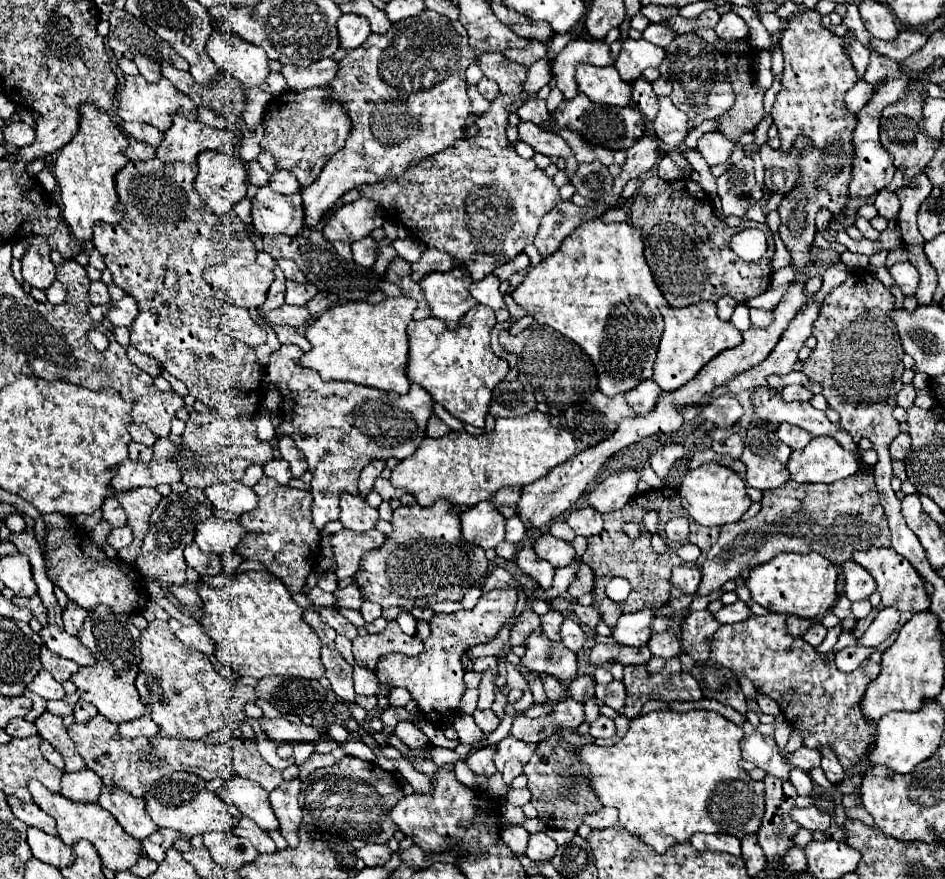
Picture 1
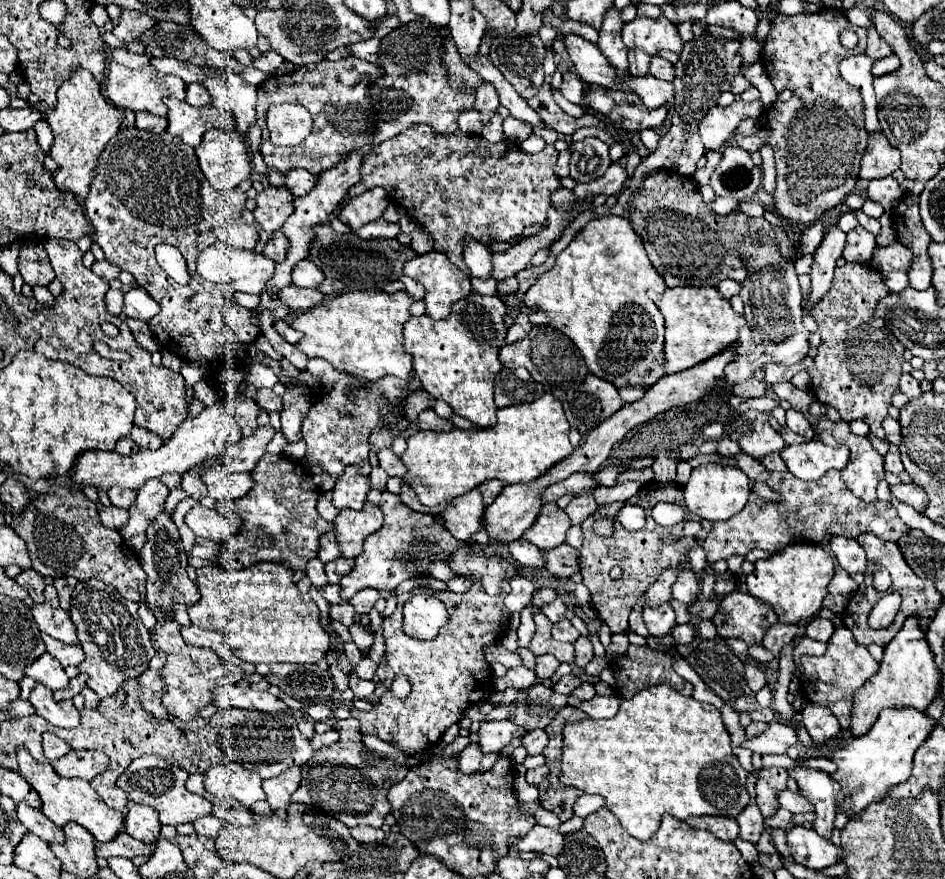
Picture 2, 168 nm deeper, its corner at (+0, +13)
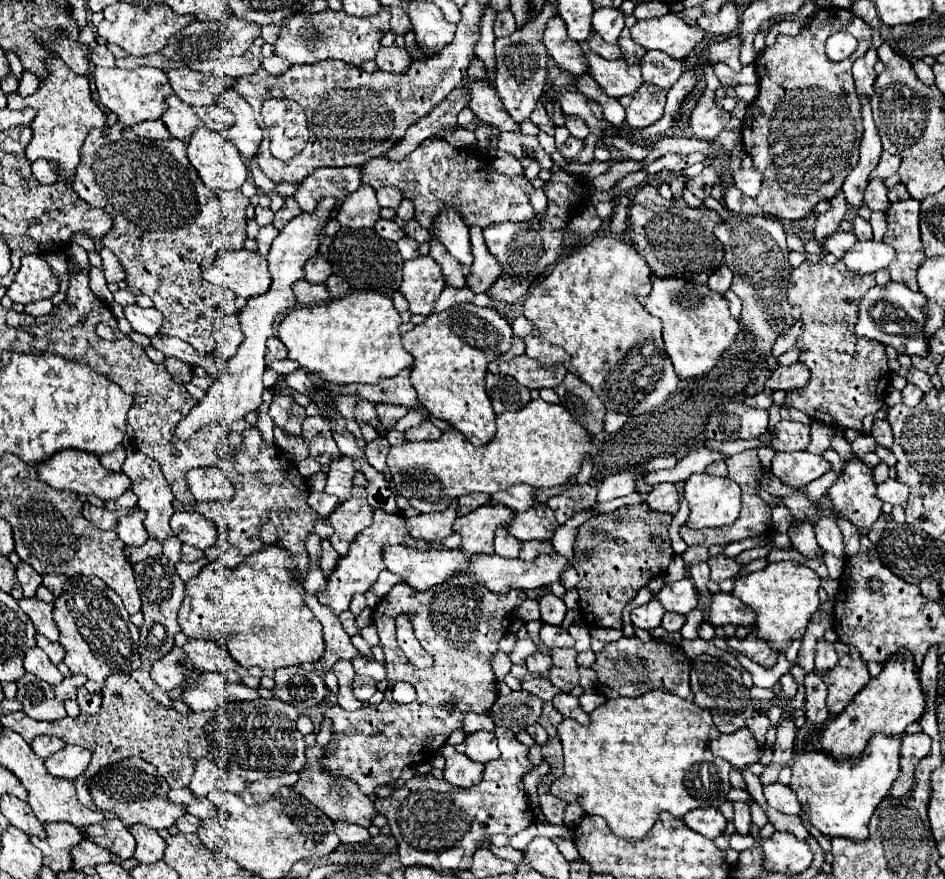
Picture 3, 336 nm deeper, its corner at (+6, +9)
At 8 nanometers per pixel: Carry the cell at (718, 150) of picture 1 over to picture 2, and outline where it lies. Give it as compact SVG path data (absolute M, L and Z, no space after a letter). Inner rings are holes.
M734 101L730 107L712 107L700 121L700 137L704 141L704 147L720 151L732 139L734 129L740 121L746 117L758 117L762 109L762 101Z

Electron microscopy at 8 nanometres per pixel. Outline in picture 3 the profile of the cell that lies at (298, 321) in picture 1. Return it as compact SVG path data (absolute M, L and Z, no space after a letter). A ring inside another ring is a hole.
M302 279L302 281L296 281L292 289L294 289L298 303L302 303L302 305L316 305L316 303L330 299L326 283L310 283L310 281Z

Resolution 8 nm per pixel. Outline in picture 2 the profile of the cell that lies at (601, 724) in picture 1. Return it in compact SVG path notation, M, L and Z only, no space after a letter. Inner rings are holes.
M596 695L590 701L576 701L574 697L570 697L570 705L582 709L584 713L588 713L588 717L592 719L610 719L614 713L618 713L620 707L620 697L618 695L610 695L610 697L600 697Z

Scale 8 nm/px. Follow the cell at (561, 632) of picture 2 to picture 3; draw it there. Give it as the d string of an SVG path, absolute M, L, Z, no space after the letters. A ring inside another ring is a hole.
M542 625L540 629L540 639L548 649L554 647L564 647L564 649L572 649L574 647L574 639L560 627L556 625Z

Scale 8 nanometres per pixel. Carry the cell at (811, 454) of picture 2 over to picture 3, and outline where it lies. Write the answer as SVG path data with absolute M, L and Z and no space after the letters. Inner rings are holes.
M806 451L776 453L772 459L774 477L790 487L804 487L828 473L830 469L832 465L822 455L812 455Z

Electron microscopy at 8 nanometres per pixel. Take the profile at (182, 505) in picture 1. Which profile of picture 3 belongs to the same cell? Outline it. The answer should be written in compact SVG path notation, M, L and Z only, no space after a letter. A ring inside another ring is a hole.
M160 557L160 559L146 559L146 561L140 561L134 565L134 579L136 579L136 585L138 585L138 591L140 591L140 599L142 599L142 615L144 615L144 625L140 627L140 641L138 641L138 647L140 647L140 657L142 657L142 665L132 671L130 675L140 683L140 687L150 693L156 701L160 701L162 705L170 707L170 699L168 695L158 689L158 685L154 685L152 677L150 677L150 665L158 659L162 659L172 647L174 647L174 635L180 631L180 625L176 621L176 613L182 605L182 599L184 599L184 583L182 579L178 577L174 565L166 559L166 557Z

